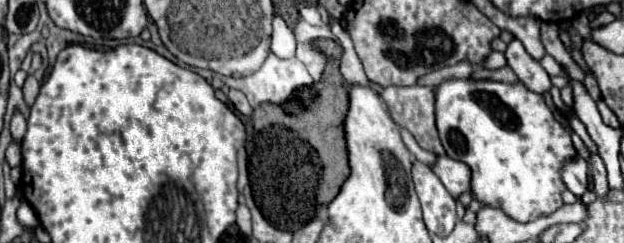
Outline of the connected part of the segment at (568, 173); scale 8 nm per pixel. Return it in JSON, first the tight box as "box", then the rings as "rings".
{"box":[561,155,589,197],"rings":[[[581,155],[563,161],[561,179],[567,185],[567,189],[575,193],[575,197],[581,197],[587,191],[587,173],[589,173],[587,161]]]}

